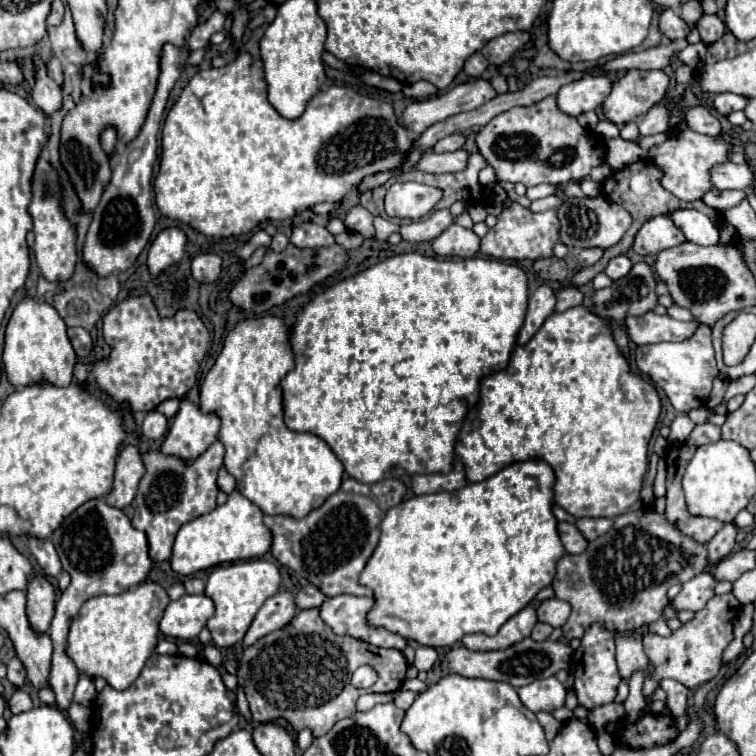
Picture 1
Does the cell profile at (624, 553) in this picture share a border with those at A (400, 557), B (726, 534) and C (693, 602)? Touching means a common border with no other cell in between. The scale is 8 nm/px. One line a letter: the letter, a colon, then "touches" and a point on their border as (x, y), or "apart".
A: touches (555, 569)
B: touches (706, 558)
C: touches (692, 577)

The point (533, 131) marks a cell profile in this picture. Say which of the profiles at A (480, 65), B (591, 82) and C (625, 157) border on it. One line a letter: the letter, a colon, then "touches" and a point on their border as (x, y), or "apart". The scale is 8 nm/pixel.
A: apart
B: touches (562, 111)
C: touches (604, 150)

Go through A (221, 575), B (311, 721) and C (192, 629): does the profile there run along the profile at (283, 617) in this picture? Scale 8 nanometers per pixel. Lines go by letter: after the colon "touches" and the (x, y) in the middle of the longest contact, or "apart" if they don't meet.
A: touches (255, 614)
B: touches (271, 632)
C: apart

